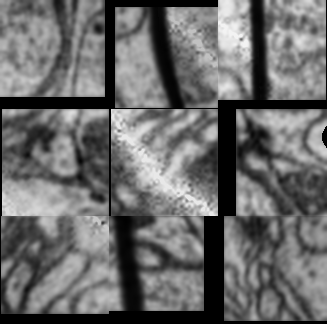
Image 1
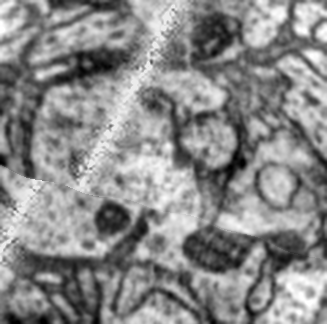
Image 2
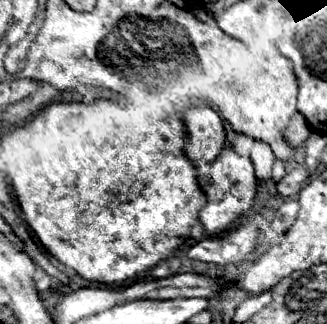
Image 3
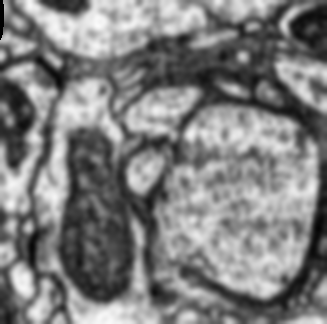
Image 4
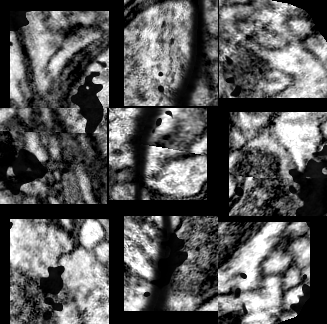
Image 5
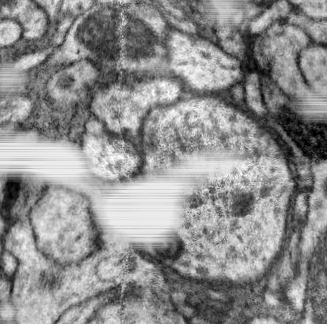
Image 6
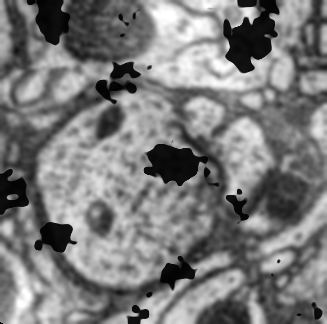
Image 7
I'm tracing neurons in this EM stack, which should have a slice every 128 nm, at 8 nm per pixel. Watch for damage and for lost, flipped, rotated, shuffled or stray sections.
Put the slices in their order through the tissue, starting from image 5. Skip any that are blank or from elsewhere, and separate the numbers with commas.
5, 4, 3, 7, 2, 6, 1

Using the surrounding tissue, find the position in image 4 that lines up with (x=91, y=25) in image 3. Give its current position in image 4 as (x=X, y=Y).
(x=122, y=320)

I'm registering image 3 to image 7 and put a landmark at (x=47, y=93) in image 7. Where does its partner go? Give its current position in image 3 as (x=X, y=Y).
(x=32, y=78)

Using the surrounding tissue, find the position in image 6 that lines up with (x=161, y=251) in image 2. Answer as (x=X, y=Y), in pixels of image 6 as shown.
(x=112, y=271)

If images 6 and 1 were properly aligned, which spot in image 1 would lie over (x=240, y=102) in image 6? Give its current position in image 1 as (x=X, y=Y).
(x=240, y=168)

